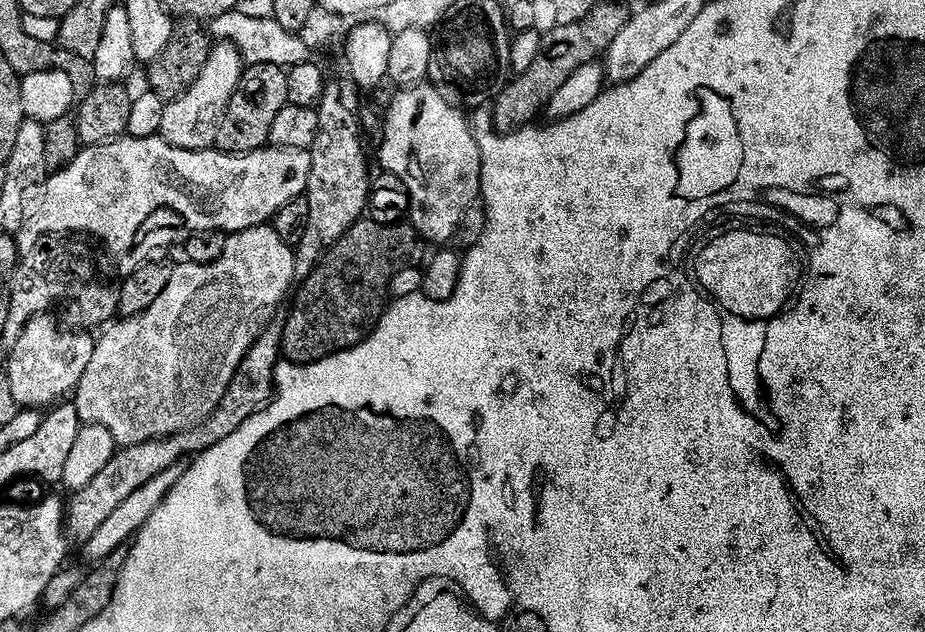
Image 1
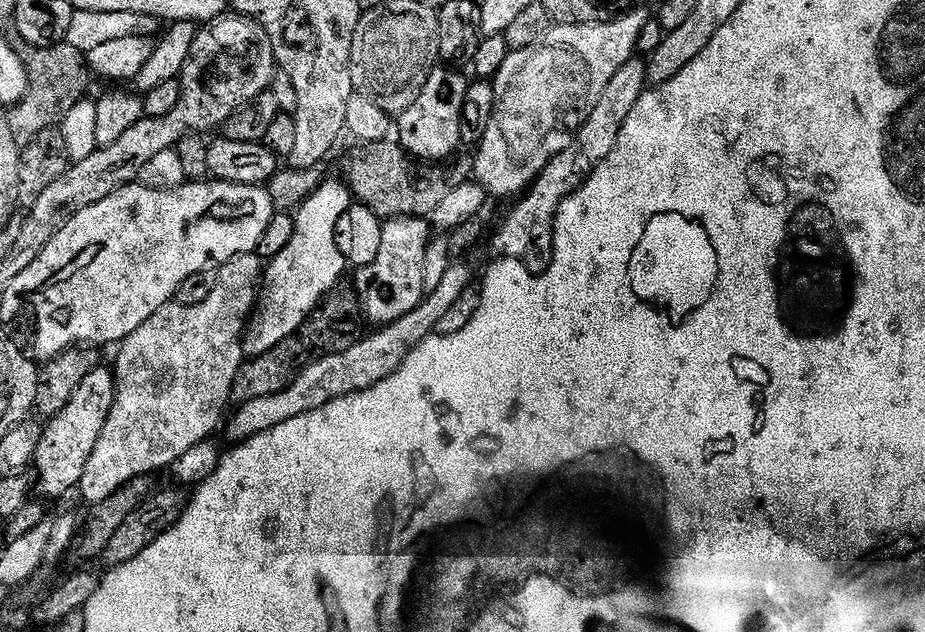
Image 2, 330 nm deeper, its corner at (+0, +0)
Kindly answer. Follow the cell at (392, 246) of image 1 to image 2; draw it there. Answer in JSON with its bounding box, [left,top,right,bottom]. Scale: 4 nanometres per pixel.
[231,290,362,405]

